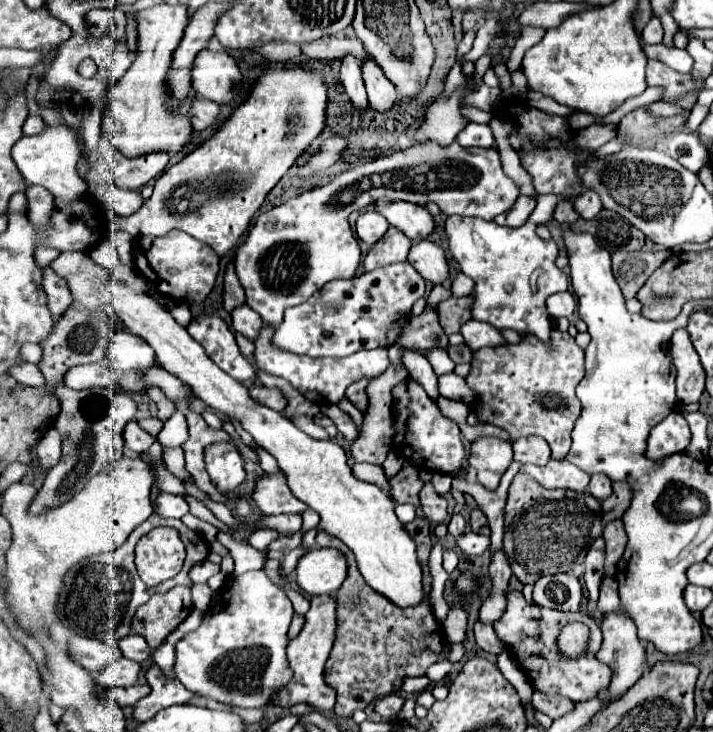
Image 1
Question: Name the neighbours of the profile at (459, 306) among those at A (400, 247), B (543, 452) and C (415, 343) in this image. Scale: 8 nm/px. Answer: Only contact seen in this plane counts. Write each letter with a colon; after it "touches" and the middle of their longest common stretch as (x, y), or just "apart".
A: apart
B: apart
C: touches (440, 323)

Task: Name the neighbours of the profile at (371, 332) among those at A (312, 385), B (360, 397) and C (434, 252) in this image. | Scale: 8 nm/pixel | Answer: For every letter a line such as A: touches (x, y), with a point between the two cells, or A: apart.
A: touches (319, 356)
B: apart
C: touches (416, 270)

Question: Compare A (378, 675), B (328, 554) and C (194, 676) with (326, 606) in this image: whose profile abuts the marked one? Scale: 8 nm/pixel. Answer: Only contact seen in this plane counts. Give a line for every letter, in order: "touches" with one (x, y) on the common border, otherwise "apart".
A: touches (329, 654)
B: touches (322, 594)
C: touches (290, 672)

